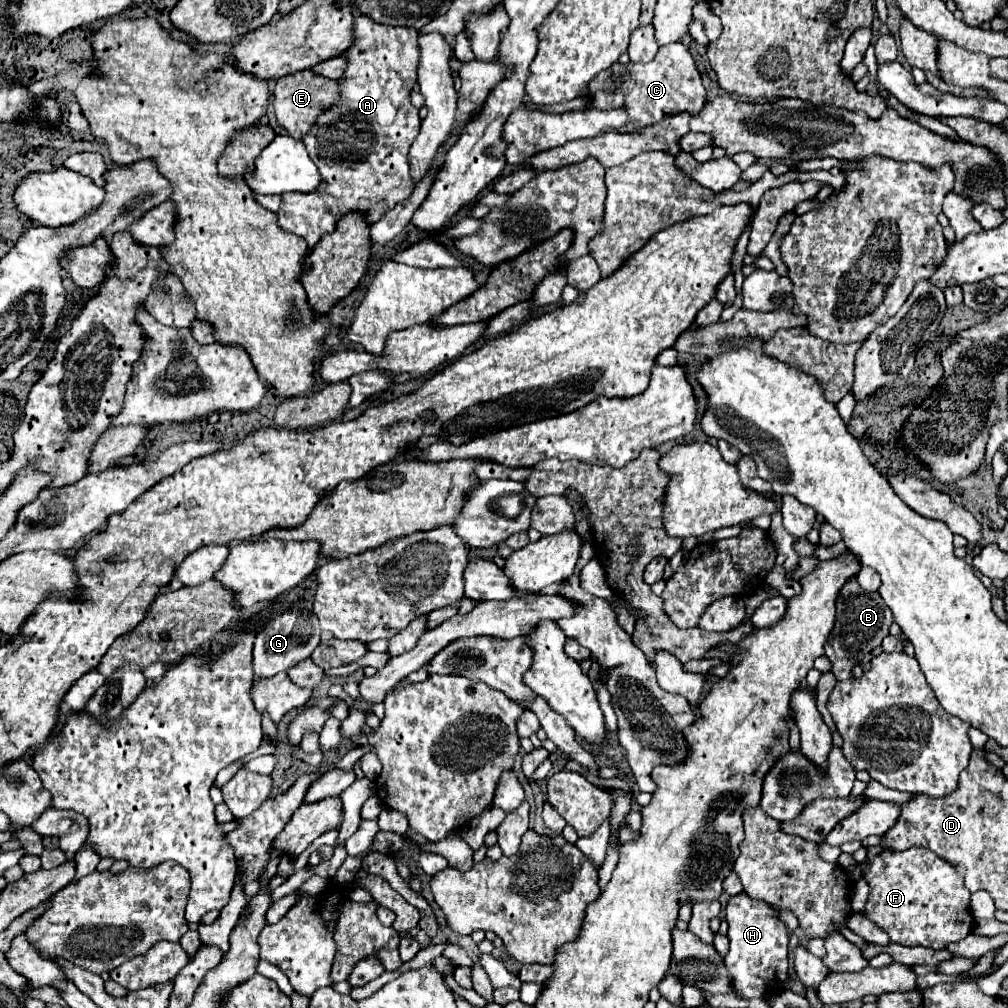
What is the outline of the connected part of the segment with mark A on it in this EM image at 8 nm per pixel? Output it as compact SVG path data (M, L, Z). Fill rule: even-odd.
M357 14L357 40L353 42L353 48L345 52L349 66L345 74L339 78L343 98L333 108L329 108L329 112L321 114L321 118L317 118L317 124L303 138L303 144L307 146L311 160L317 164L323 176L321 188L309 194L289 192L281 196L283 204L281 212L277 212L281 228L305 238L309 248L313 248L323 234L331 234L335 230L337 220L343 214L359 210L367 216L367 222L373 224L385 212L389 212L397 202L411 196L413 182L409 176L407 154L421 126L419 110L409 100L409 92L417 82L417 66L419 66L417 38L419 32L413 28L385 26L365 14Z

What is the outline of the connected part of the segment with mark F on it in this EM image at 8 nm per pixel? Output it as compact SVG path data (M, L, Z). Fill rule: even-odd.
M927 848L877 854L865 880L871 886L865 916L881 926L891 942L941 950L949 942L963 940L973 928L969 890L961 884L955 868Z

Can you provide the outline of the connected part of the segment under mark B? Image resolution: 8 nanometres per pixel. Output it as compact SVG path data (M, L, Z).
M849 578L845 586L841 588L837 596L837 616L835 616L835 628L825 642L825 656L829 656L833 668L831 672L839 682L853 678L853 666L855 662L861 662L873 648L881 644L881 640L889 634L889 628L893 624L893 614L889 606L883 602L883 598L877 592L865 592L859 588L855 578Z

